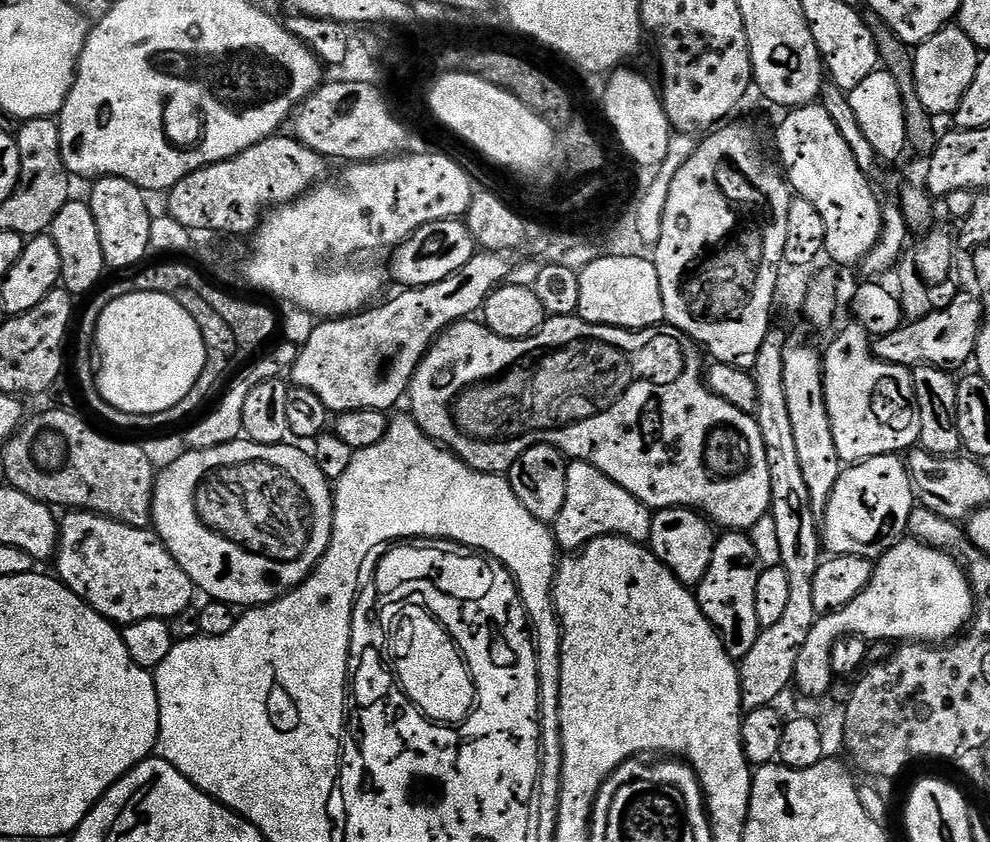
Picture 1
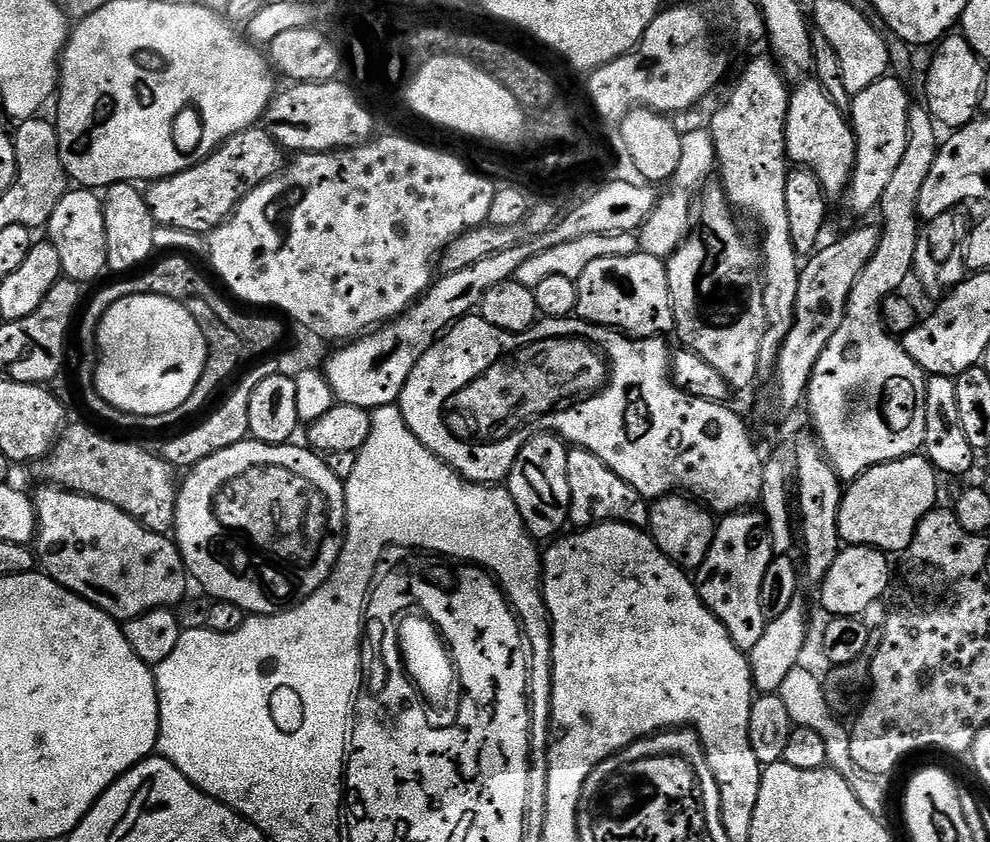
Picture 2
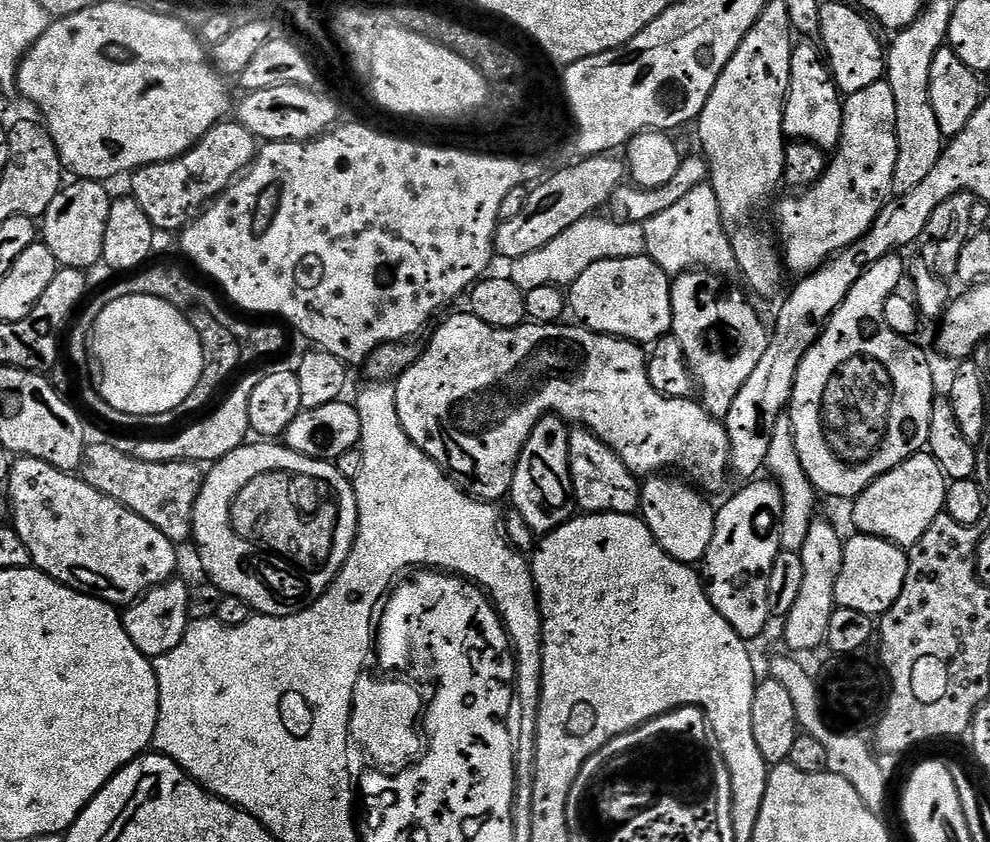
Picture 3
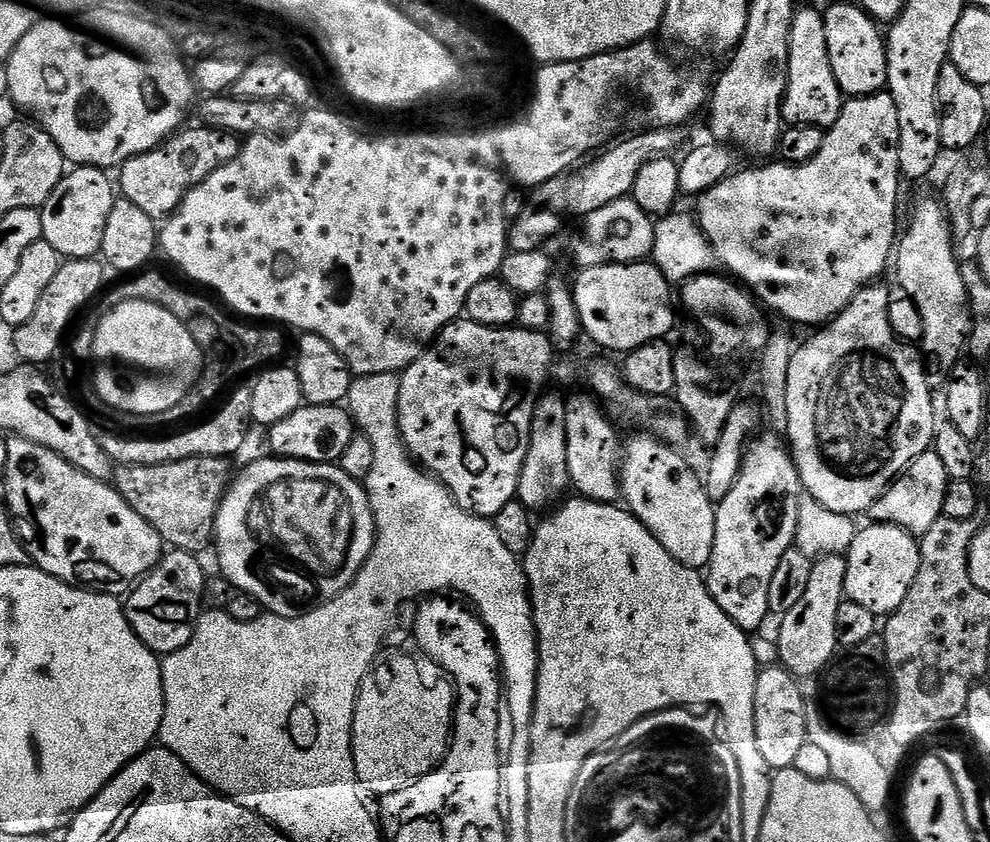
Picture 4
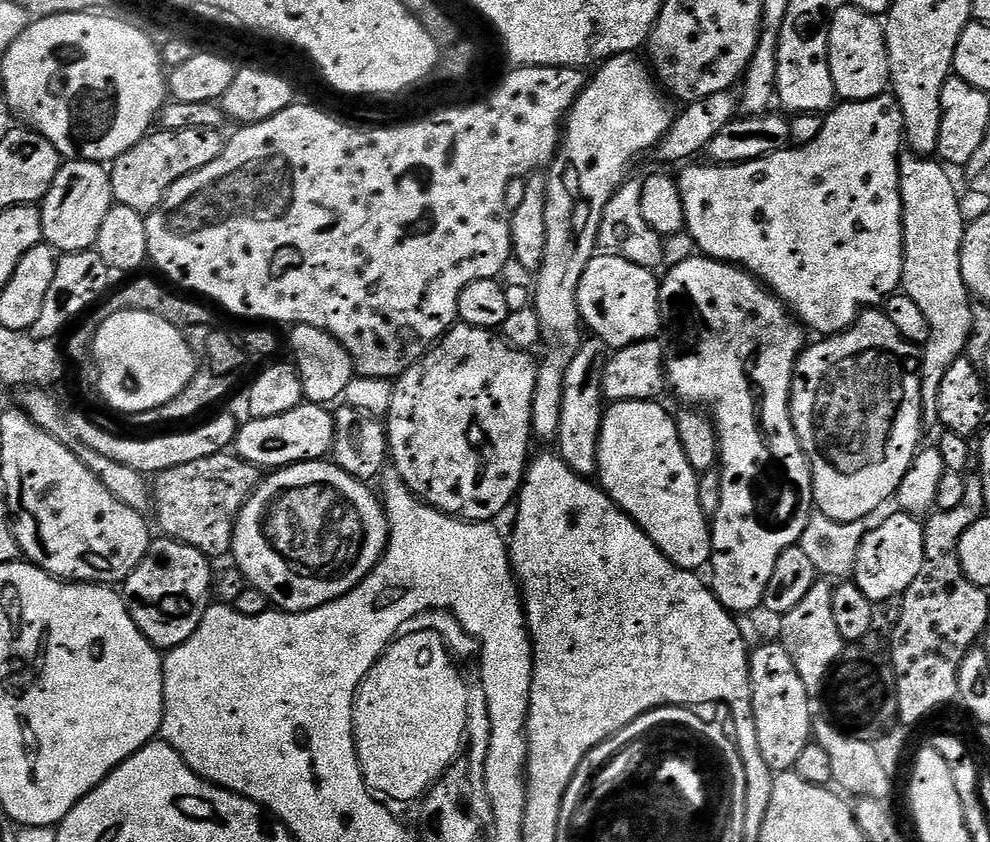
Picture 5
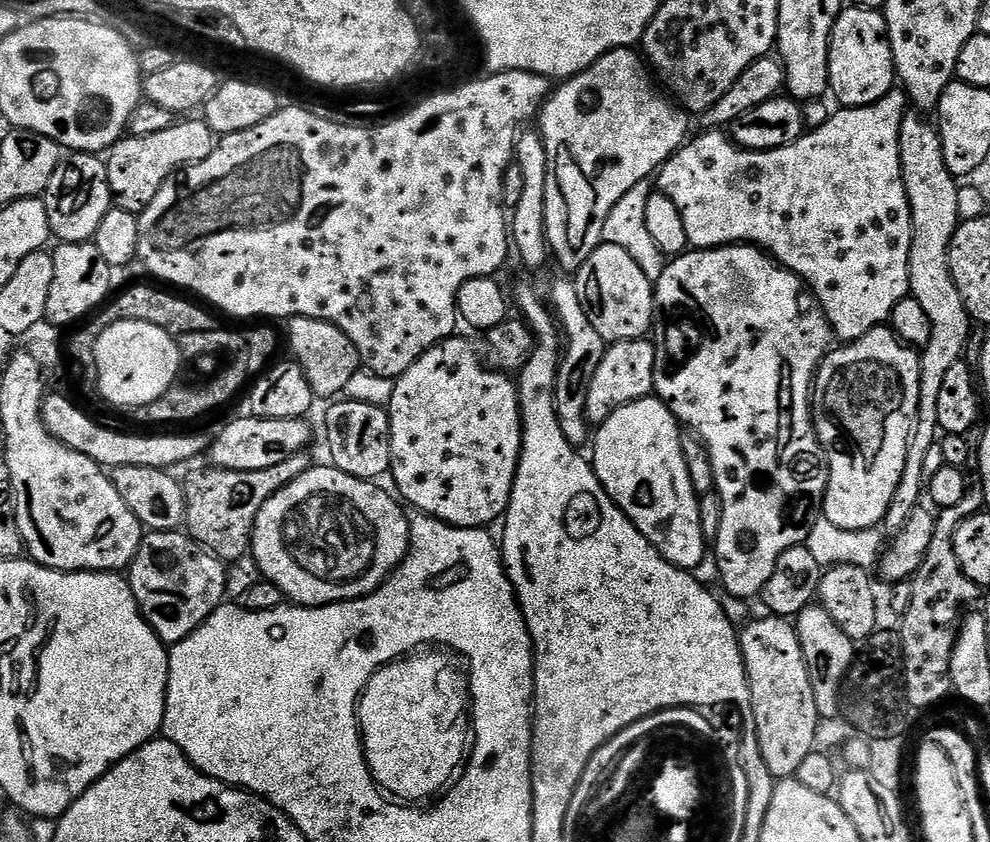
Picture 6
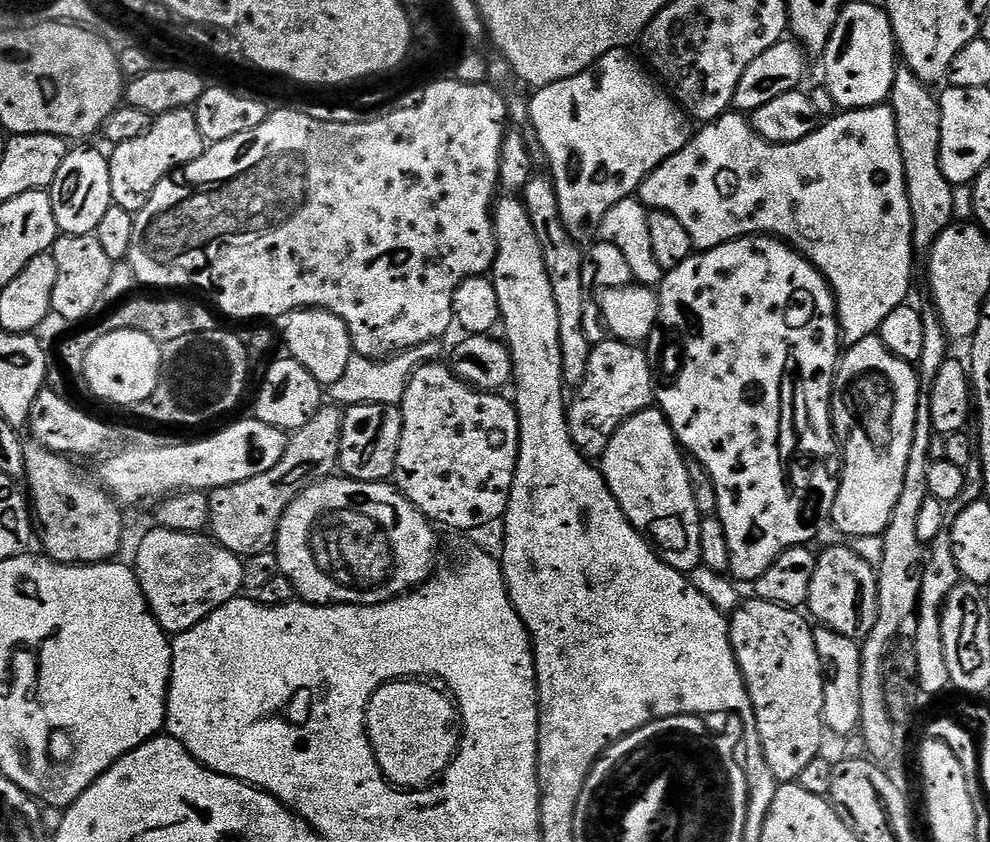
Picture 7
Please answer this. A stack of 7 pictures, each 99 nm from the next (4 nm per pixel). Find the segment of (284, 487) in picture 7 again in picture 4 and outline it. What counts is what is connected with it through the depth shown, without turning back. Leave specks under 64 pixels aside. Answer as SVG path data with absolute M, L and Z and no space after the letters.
M195 456L194 458L186 458L178 462L166 462L165 464L125 464L117 467L114 472L114 487L119 492L120 497L126 501L138 514L142 514L142 518L146 518L146 522L150 522L150 526L154 526L154 530L159 534L161 540L169 549L179 550L182 552L199 553L199 548L204 548L213 543L214 533L216 531L216 515L220 509L220 500L228 491L230 483L230 472L228 476L229 461L222 456Z

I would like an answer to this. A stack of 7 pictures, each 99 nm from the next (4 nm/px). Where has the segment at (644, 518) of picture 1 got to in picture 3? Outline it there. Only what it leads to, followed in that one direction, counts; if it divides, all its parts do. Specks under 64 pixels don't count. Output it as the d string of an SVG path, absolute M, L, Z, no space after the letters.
M576 426L569 431L568 457L572 498L581 513L613 512L627 516L639 513L640 484L637 477L620 461L616 451L606 442L599 440L589 428Z

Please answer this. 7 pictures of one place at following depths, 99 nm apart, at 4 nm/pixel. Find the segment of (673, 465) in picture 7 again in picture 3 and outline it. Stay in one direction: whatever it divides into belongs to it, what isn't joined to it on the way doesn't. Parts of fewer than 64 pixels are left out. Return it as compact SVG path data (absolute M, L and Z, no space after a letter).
M652 474L645 479L648 481L640 484L639 515L662 546L662 550L670 554L670 558L689 566L696 566L703 561L710 546L710 538L714 538L717 509L714 504L712 508L703 491L697 490L683 479L671 480L668 476L671 475Z

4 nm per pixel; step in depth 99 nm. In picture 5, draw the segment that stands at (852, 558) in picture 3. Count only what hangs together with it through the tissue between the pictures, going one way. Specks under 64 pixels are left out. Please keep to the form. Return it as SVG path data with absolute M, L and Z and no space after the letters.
M893 512L893 516L888 516L881 524L873 526L866 538L862 538L862 546L858 546L854 583L876 606L880 606L883 600L895 601L903 597L910 582L918 578L918 570L922 570L924 561L923 523L908 512Z

